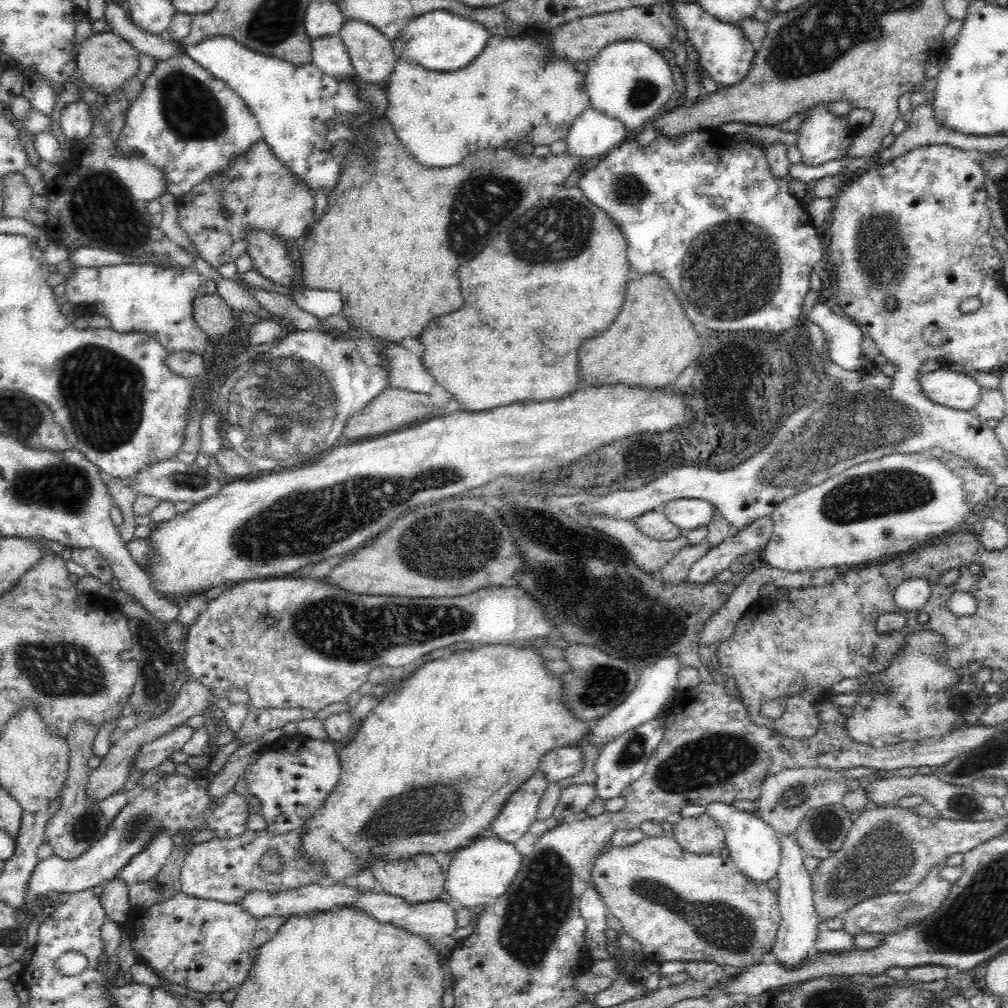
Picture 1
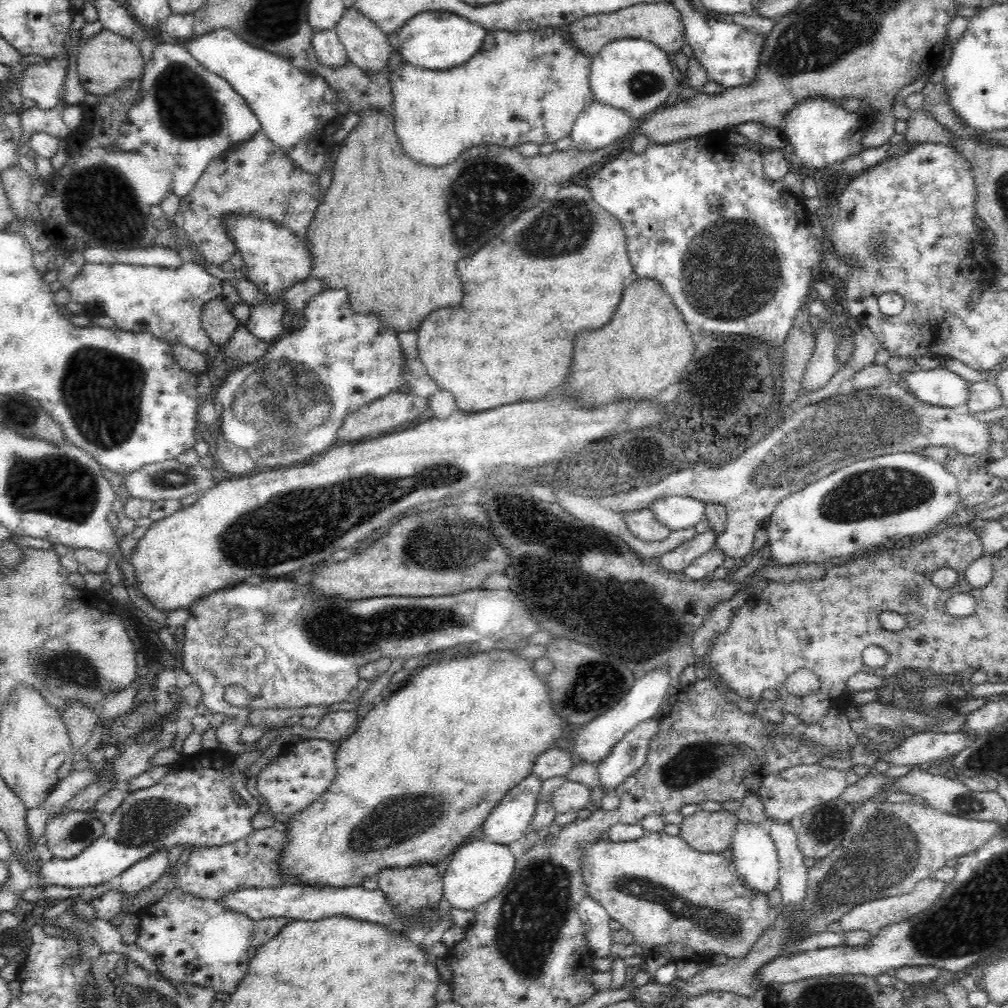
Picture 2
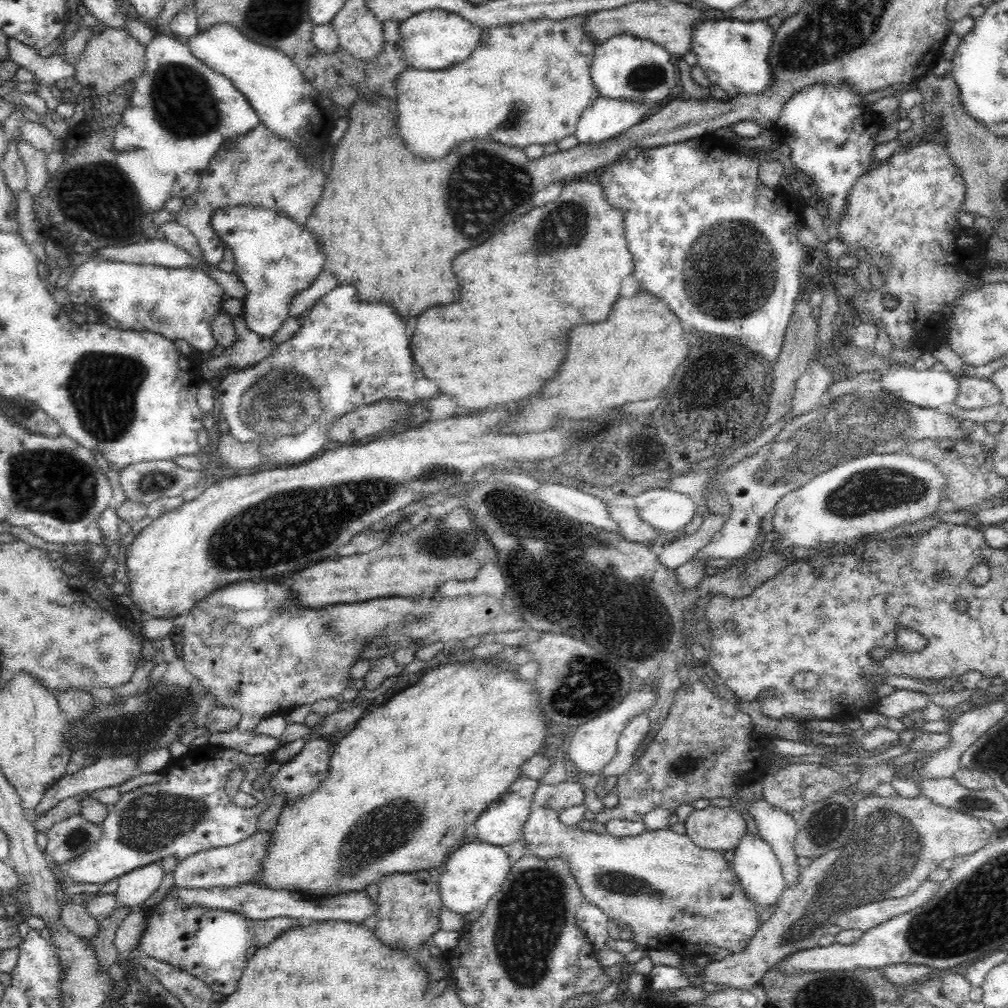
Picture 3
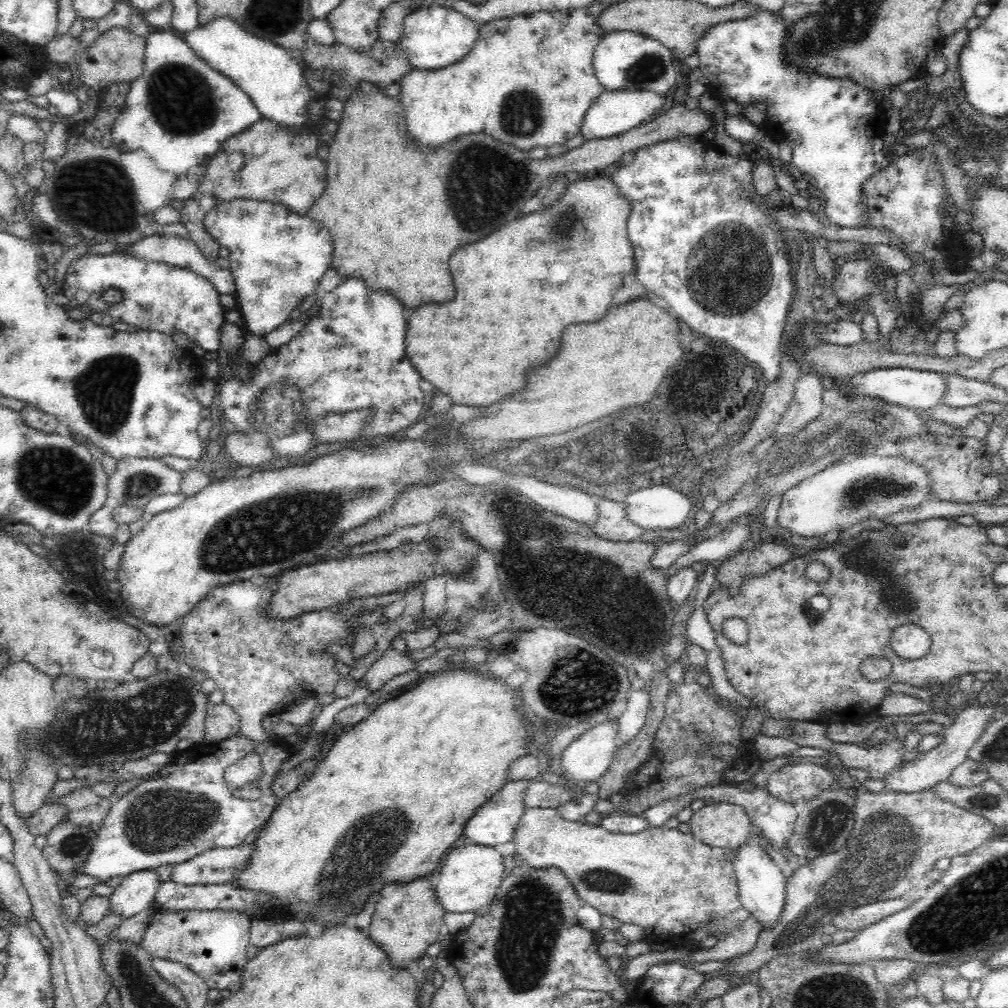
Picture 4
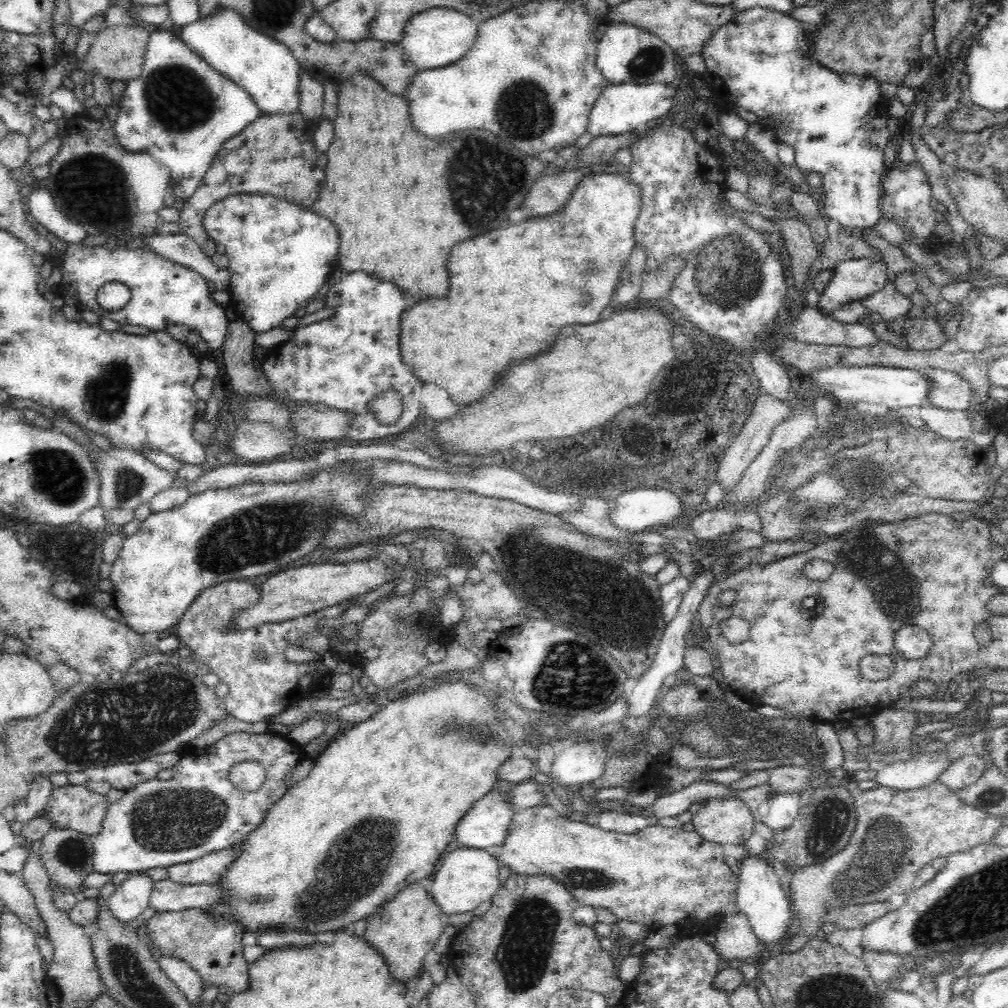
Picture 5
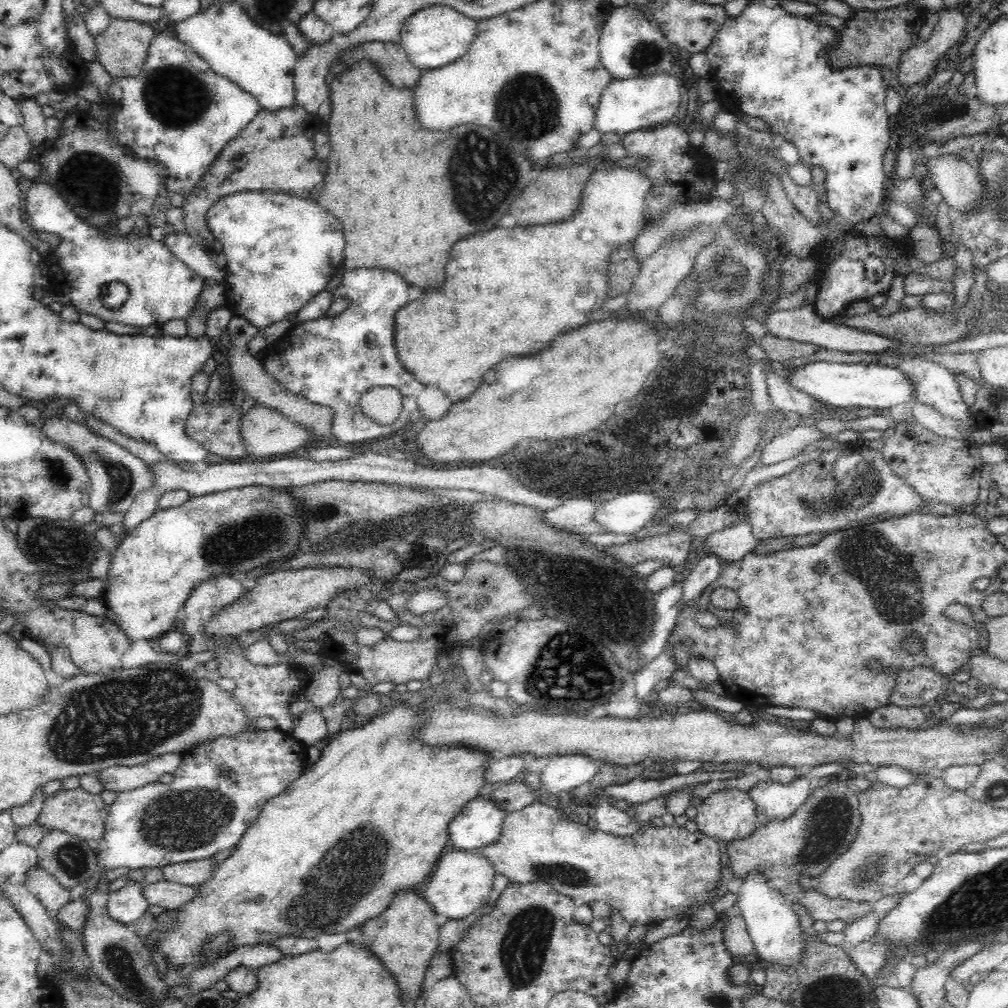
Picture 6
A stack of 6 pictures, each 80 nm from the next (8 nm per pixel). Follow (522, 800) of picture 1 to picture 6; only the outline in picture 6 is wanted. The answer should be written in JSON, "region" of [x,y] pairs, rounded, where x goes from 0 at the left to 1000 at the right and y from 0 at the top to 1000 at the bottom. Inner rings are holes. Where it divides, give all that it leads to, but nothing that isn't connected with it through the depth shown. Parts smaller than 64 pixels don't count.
{"region":[[[481,788],[464,798],[452,809],[444,817],[445,830],[450,834],[452,843],[465,844],[484,840],[486,837],[492,837],[496,833],[497,823],[503,807],[499,802],[492,800],[491,796]]]}

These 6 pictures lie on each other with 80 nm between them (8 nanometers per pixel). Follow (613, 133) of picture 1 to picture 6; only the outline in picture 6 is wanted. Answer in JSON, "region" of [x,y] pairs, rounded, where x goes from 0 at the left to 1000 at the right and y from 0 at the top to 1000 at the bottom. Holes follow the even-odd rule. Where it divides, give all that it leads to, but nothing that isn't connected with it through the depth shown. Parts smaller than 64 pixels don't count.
{"region":[[[651,72],[643,77],[607,79],[599,88],[589,113],[588,127],[595,133],[611,132],[618,135],[629,130],[650,127],[666,118],[675,103],[675,85],[669,74]]]}

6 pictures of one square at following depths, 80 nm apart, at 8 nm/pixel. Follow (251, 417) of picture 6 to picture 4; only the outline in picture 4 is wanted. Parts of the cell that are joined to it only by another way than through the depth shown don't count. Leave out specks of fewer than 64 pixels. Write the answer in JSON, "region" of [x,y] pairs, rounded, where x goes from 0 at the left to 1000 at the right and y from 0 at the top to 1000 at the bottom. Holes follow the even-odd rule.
{"region":[[[258,426],[226,431],[222,437],[222,446],[228,456],[232,456],[240,465],[253,465],[250,462],[258,462],[260,458],[271,454],[264,429]]]}

